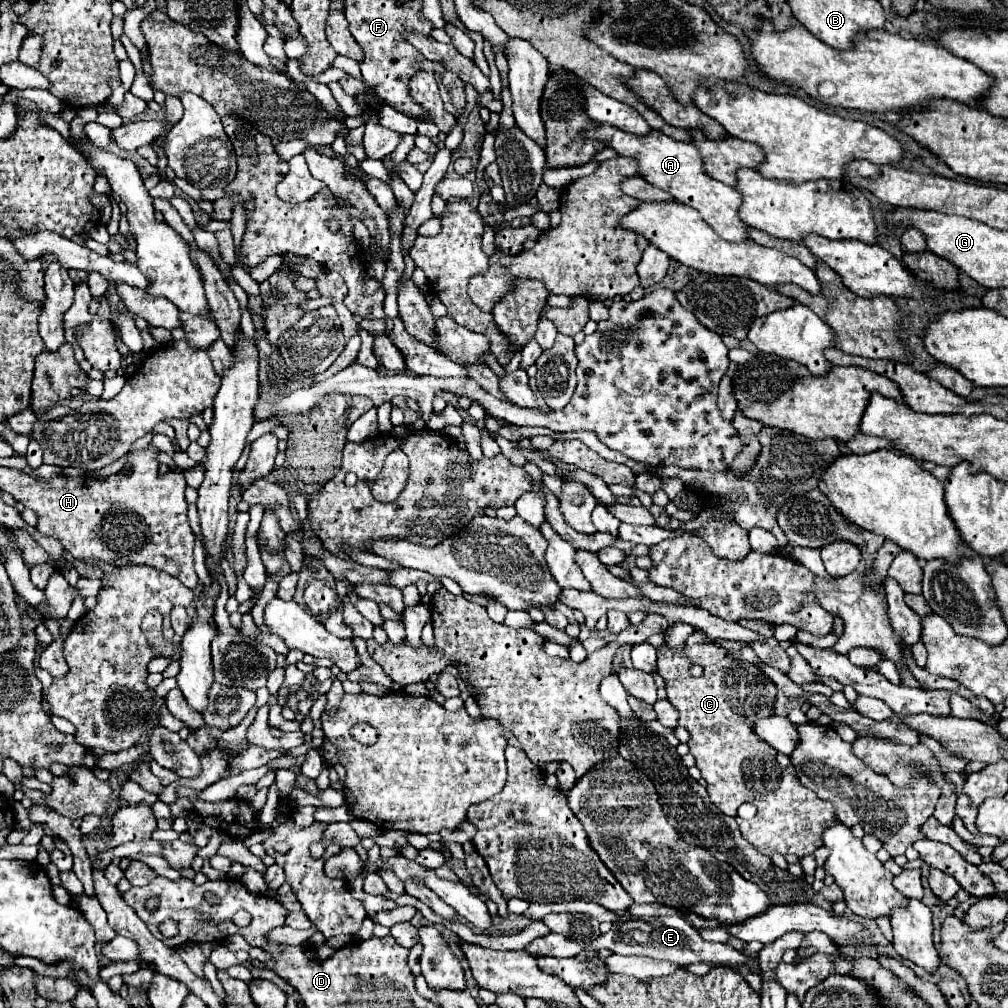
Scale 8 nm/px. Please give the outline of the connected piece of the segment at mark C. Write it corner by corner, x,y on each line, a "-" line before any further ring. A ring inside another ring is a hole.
692,633
684,643
682,653
676,653
668,647
658,651
658,673
666,683
668,701
680,713
678,723
690,733
688,747
696,757
696,767
708,783
710,801
722,813
734,817
740,825
742,835
746,835
746,839
764,855
770,857
774,851
782,855
794,853
798,857
814,853
822,845
822,827
826,827
830,819
836,819
836,811
828,801
822,801
812,789
800,783
788,755
776,751
754,733
754,719
774,715
776,701
776,687
774,683
770,683
770,679
766,679
762,669
754,667
754,663
742,663
742,659
734,659
732,651
718,647
702,633
-
694,665
702,667
702,675
696,677
690,673
-
742,803
752,803
758,809
752,819
738,817
738,807

